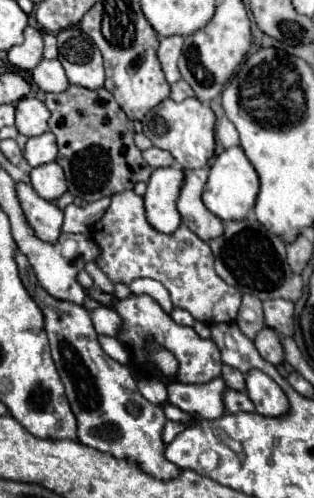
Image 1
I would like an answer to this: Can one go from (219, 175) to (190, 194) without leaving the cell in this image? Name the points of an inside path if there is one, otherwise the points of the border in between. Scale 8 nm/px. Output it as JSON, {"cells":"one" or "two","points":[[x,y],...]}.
{"cells":"two","points":[[205,183],[202,191],[202,201],[204,202],[204,205],[212,213],[214,213],[216,217],[219,217],[223,222]]}

